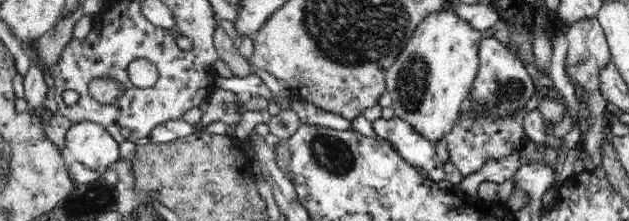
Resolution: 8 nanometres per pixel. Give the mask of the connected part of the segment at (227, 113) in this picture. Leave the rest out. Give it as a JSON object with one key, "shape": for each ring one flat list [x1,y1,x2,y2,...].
{"shape":[[215,87,207,101,208,112,202,113,200,120,194,124,198,131,204,131,213,121,225,121,227,124,241,121,241,114,233,108,233,92]]}

